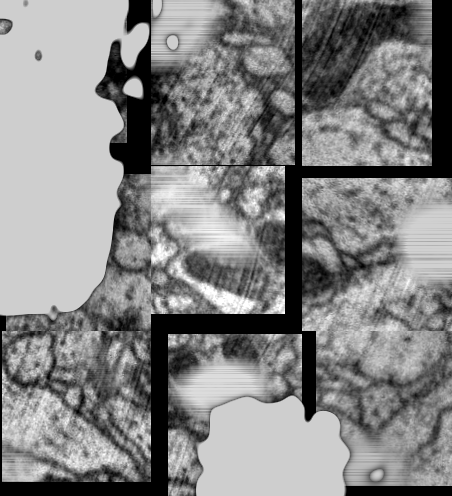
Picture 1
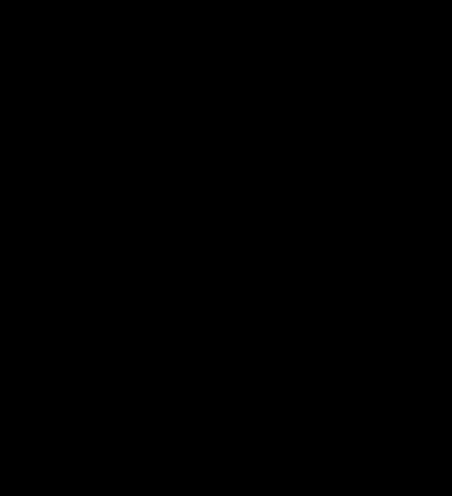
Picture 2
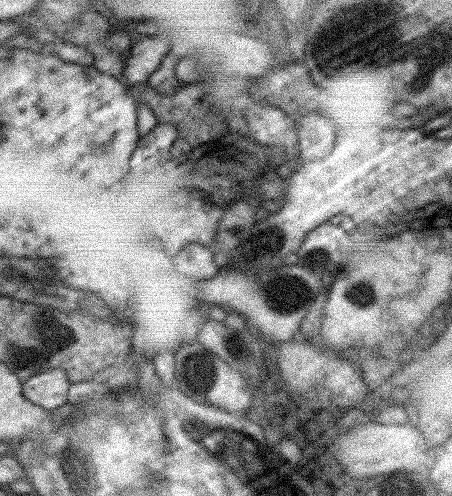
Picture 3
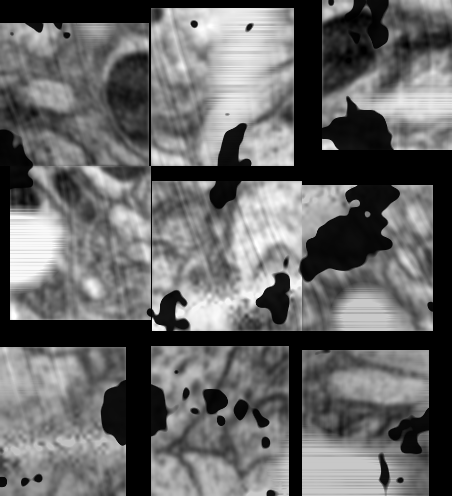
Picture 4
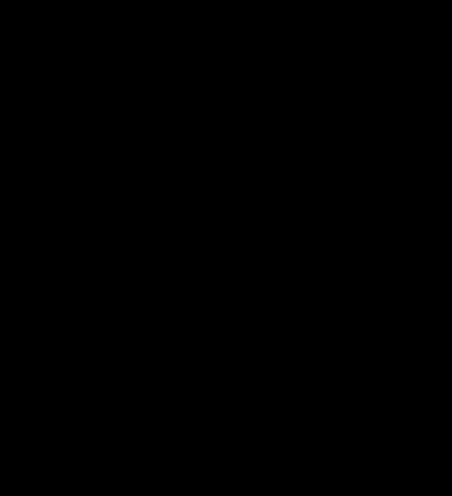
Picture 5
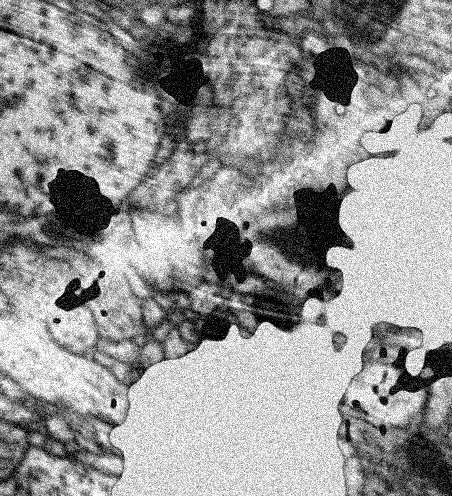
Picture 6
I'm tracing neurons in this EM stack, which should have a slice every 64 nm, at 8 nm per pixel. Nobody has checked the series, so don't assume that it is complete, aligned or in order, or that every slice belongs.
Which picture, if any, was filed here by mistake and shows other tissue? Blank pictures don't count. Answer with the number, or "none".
none

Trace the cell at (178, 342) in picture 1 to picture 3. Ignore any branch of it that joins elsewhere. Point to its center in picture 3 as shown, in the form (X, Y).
(189, 328)

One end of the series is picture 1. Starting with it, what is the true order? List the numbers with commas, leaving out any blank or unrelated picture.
1, 6, 4, 3

